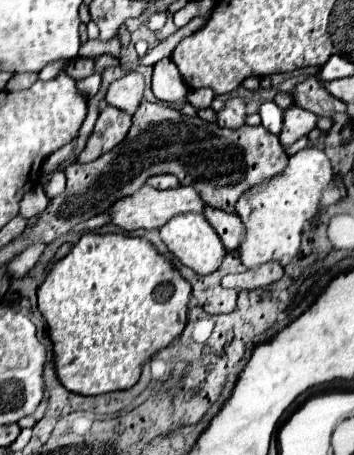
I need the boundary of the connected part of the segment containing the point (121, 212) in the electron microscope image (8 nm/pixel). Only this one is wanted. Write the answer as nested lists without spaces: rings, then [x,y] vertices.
[[[144,184],[138,192],[122,198],[122,200],[116,200],[110,210],[106,210],[110,214],[110,224],[126,230],[126,232],[134,232],[138,228],[144,228],[144,230],[158,230],[162,228],[172,216],[178,216],[180,212],[202,212],[204,208],[204,202],[202,198],[198,196],[198,192],[194,192],[194,188],[190,186],[178,186],[178,188],[172,188],[172,190],[156,190],[156,188],[150,188],[148,184]]]

